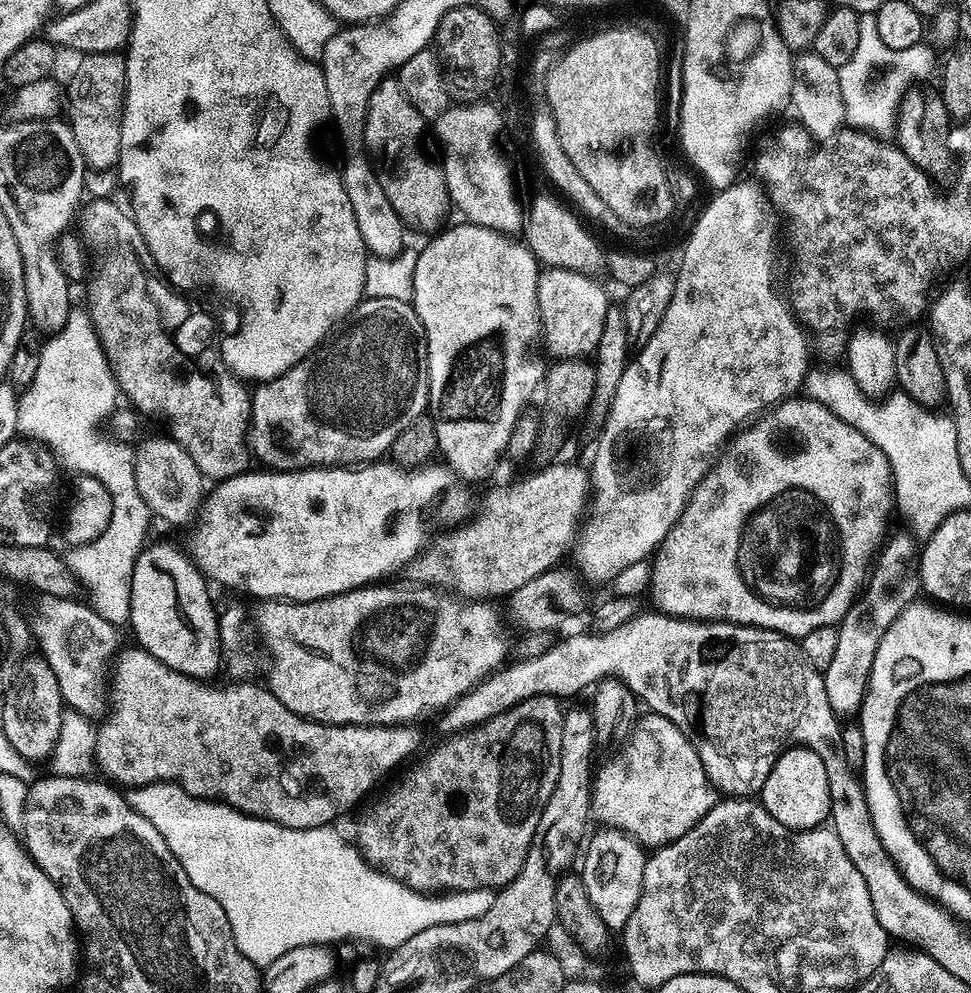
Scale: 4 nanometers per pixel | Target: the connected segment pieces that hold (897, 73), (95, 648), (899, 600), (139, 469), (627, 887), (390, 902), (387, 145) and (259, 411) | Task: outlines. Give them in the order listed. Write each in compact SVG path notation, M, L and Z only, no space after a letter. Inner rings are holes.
M861 15L858 22L858 47L850 62L846 62L838 70L840 85L842 86L842 102L844 103L844 119L853 129L871 132L873 136L888 138L893 135L900 110L900 101L904 98L907 86L912 80L924 80L932 72L932 52L927 43L921 42L918 46L910 46L910 50L893 50L891 46L882 43L878 38L878 22L875 15Z
M39 593L34 599L32 612L34 624L38 627L34 634L44 659L58 679L59 692L65 705L89 718L99 717L103 713L101 692L102 680L106 678L106 665L117 651L117 627L102 618L85 601L55 598L44 593Z
M889 535L881 547L871 569L870 575L848 613L840 619L837 627L838 646L830 666L822 673L826 686L826 702L834 710L837 718L852 718L864 705L864 696L868 693L868 679L874 666L874 654L890 630L894 618L906 610L906 606L917 603L921 595L920 587L920 548L915 536Z
M161 434L161 436L152 436L149 440L142 440L134 448L134 478L138 486L138 494L142 494L142 502L146 502L153 517L160 519L161 516L168 524L191 525L197 519L206 495L206 487L204 488L206 477L198 470L198 466L194 466L194 458L190 458L190 454L186 454L183 446L171 436Z
M601 827L599 831L593 831L592 841L591 836L587 841L586 851L583 853L584 869L579 869L578 874L586 882L590 902L594 902L602 922L606 922L610 929L622 930L626 922L630 922L630 914L634 914L638 898L642 898L642 874L646 852L633 836L628 836L617 828Z
M167 782L143 784L141 788L131 789L127 793L127 797L128 804L134 810L138 810L138 814L142 814L142 818L146 818L146 822L150 822L150 826L154 826L154 830L158 830L158 834L162 834L162 838L166 838L166 846L170 846L174 858L178 858L178 862L182 862L182 870L186 870L190 882L194 882L194 886L198 886L198 890L202 890L202 894L210 894L210 898L214 898L214 902L218 902L218 906L222 906L222 910L226 910L226 918L230 922L230 930L234 934L234 942L238 946L238 950L242 950L242 954L246 954L246 958L250 958L250 962L254 962L258 966L272 964L275 959L282 957L282 954L286 954L288 950L294 950L295 947L310 946L311 944L332 946L335 945L335 940L352 940L355 937L360 940L373 940L374 943L384 948L383 950L391 950L402 946L402 942L414 938L414 934L422 934L422 930L430 930L430 926L457 924L466 922L470 918L482 918L482 914L486 914L486 910L490 910L490 906L494 906L496 892L490 888L428 895L406 887L402 882L390 878L385 872L376 871L360 855L359 847L350 840L348 844L347 838L336 829L336 826L323 824L317 828L287 828L281 824L275 824L273 820L259 820L256 816L248 816L245 812L231 808L230 805L223 802L201 800L199 796L191 796L184 788Z
M385 78L374 94L370 94L362 144L365 149L368 147L366 152L376 170L378 182L382 182L390 206L394 206L409 229L435 234L445 227L444 219L448 211L453 211L454 205L443 167L437 161L435 164L424 149L424 128L426 122L422 114L418 114L410 98L406 98L399 79Z
M365 298L335 336L323 351L313 352L286 374L261 383L257 387L260 389L251 393L250 444L255 459L265 460L269 469L363 466L379 461L398 434L428 412L428 336L411 303L395 298Z

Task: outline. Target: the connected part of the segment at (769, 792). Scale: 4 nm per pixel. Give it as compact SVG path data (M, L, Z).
M803 746L788 748L774 762L766 782L760 788L758 799L769 814L793 832L821 827L832 810L830 782L822 758L818 758L814 750Z

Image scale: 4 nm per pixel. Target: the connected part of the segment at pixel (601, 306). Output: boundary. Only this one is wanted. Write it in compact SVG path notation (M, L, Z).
M545 267L540 272L540 277L536 283L536 301L540 311L542 344L549 357L551 357L550 355L556 356L552 358L557 361L579 360L591 357L595 353L598 338L602 338L602 326L606 322L606 314L610 307L608 296L604 293L604 288L598 281L599 279L565 268Z

